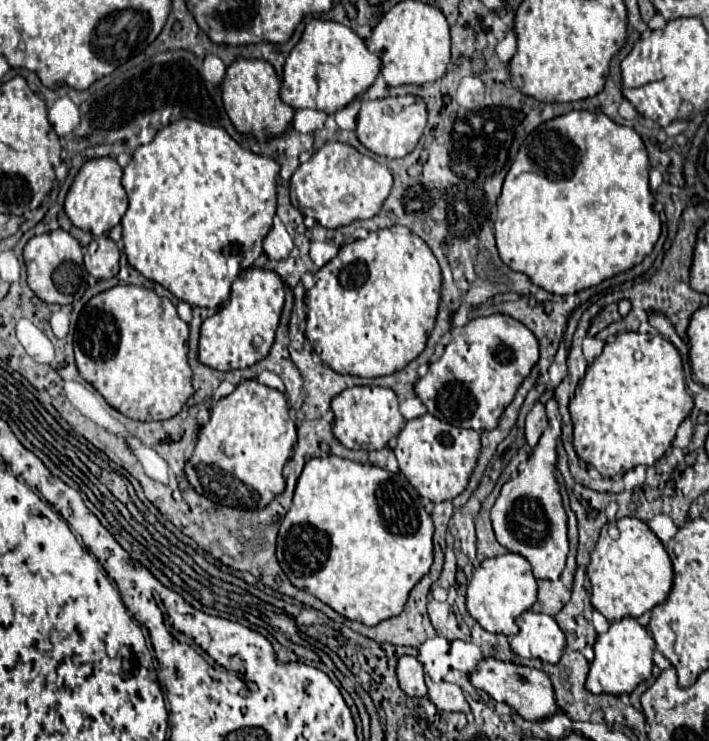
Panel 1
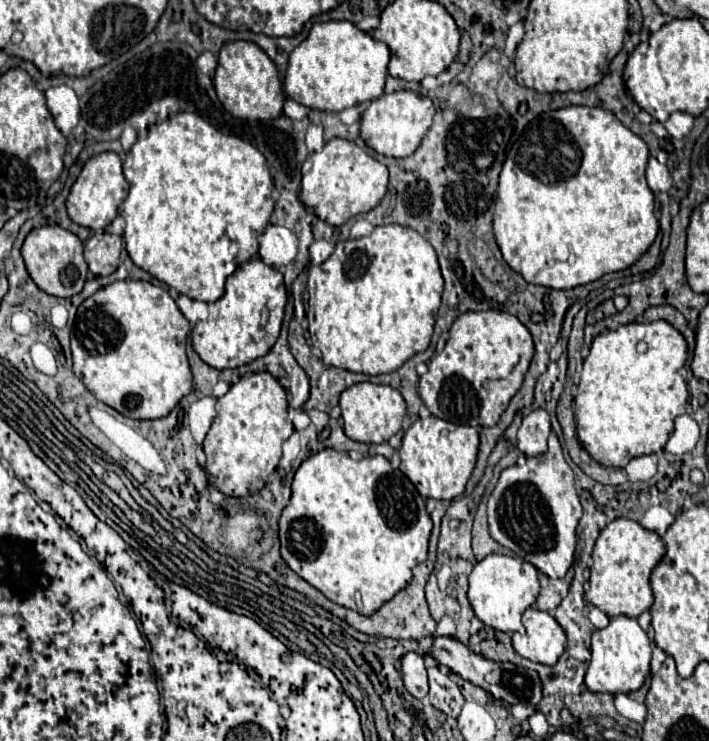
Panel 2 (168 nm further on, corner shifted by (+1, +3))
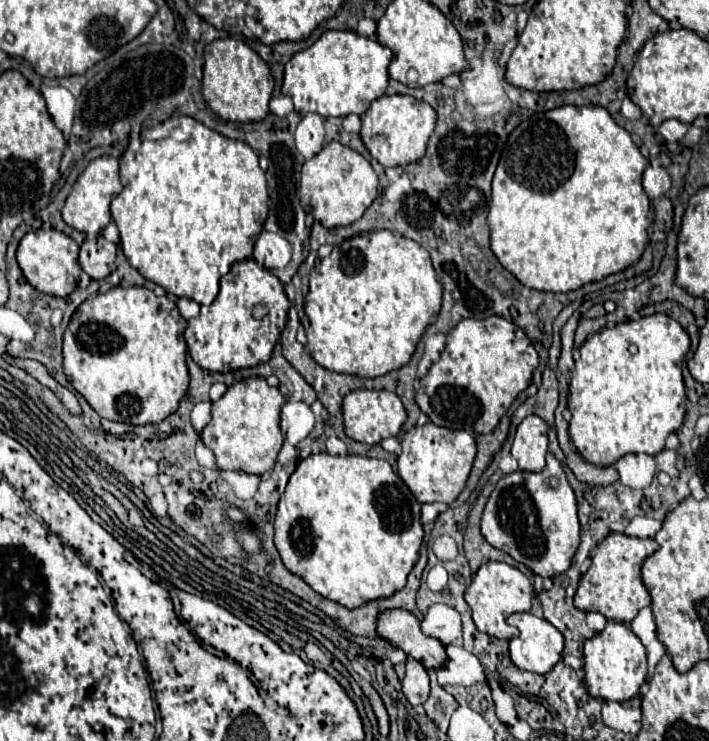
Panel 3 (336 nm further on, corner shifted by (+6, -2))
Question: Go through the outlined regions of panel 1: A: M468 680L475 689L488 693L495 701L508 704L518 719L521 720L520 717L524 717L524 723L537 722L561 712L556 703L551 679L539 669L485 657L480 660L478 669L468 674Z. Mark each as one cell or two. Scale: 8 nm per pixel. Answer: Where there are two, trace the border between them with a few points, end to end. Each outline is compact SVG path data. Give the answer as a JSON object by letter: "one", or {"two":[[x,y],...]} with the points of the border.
{"A":"one"}

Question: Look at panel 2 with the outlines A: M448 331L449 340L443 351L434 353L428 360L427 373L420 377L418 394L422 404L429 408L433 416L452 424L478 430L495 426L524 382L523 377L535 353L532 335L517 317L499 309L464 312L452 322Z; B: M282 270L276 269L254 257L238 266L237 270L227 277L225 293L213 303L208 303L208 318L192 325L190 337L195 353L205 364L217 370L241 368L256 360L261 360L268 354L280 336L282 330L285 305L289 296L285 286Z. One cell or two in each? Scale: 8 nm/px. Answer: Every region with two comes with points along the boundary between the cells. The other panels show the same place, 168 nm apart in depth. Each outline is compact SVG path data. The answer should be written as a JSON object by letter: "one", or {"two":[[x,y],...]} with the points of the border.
{"A":"one","B":"one"}

